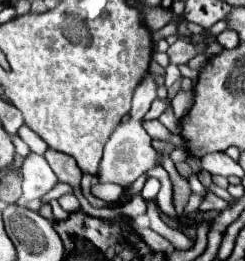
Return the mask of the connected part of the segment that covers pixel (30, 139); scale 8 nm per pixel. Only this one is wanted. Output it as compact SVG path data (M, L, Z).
M23 125L21 129L19 129L19 133L17 133L27 145L29 145L29 149L33 151L33 153L39 153L39 155L43 155L49 147L47 147L47 143L35 133L35 131L31 131L27 125Z

